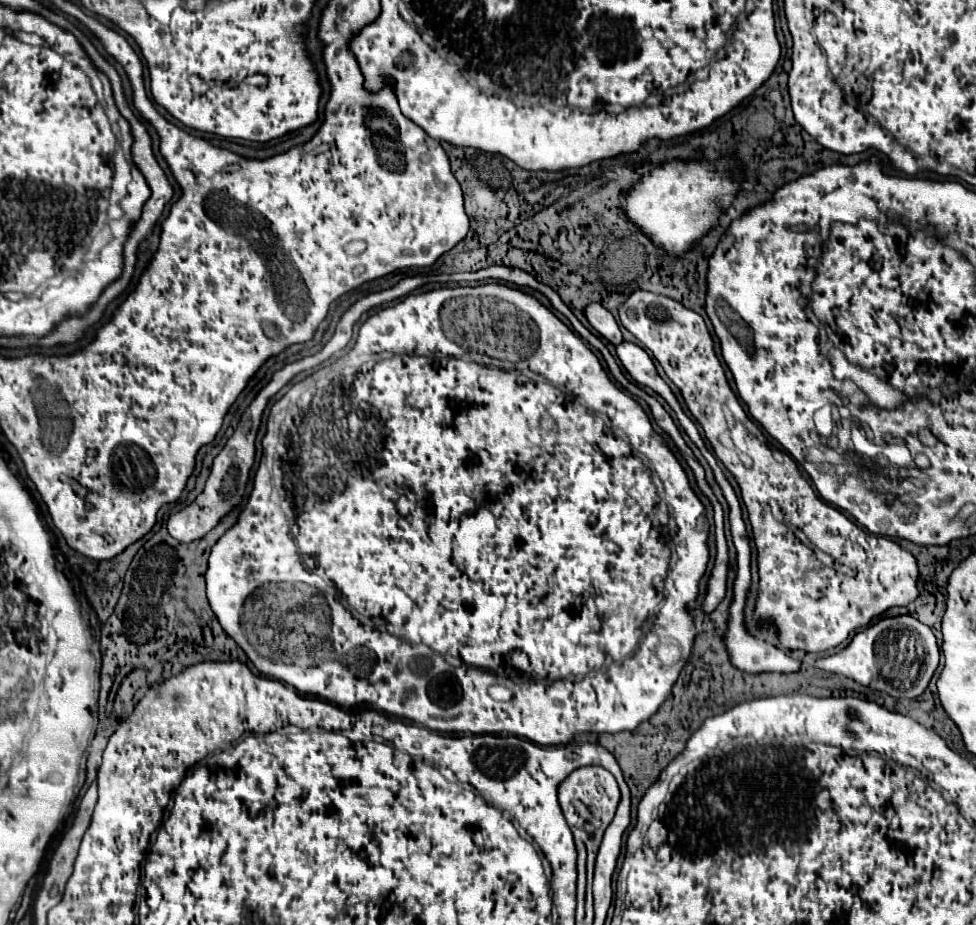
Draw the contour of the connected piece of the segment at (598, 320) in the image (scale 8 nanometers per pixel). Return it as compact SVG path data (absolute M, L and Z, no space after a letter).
M591 303L585 309L585 317L589 319L589 323L593 325L593 329L597 329L607 341L611 341L613 345L619 345L623 341L621 335L621 327L615 321L615 317L601 305L601 303Z

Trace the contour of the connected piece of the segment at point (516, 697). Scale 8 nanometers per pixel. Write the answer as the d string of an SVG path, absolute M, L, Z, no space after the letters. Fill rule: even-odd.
M487 283L487 285L477 285L477 287L439 287L439 289L433 289L433 291L427 291L427 293L411 293L411 295L409 295L409 297L405 297L405 299L403 299L403 301L399 301L399 303L397 303L397 305L393 305L393 307L387 307L387 309L381 309L381 311L377 311L377 313L373 313L373 315L371 315L371 317L367 317L367 319L365 319L365 323L363 323L363 325L361 325L361 329L359 329L359 335L357 335L357 341L355 341L355 345L353 345L353 349L351 349L351 351L349 351L349 353L347 353L347 355L343 355L343 357L339 357L339 359L337 359L337 361L333 361L333 363L331 363L331 365L327 365L327 367L319 367L319 369L317 369L317 371L315 371L315 373L311 373L311 375L307 375L307 377L305 377L305 379L303 379L303 381L301 381L301 383L295 383L295 385L291 385L291 389L289 389L289 391L287 391L287 393L285 393L285 395L283 395L283 397L281 397L281 399L278 399L278 400L277 400L277 401L275 401L275 402L274 402L274 403L273 403L273 405L272 405L272 406L271 406L271 409L270 409L270 414L269 414L269 417L268 417L268 420L267 420L267 423L266 423L266 427L267 427L267 434L266 434L266 435L265 435L265 437L266 437L266 436L267 436L267 435L268 435L268 436L269 436L269 435L270 435L270 436L275 436L275 437L276 437L276 438L277 438L277 440L279 440L279 443L277 443L277 447L275 447L275 457L273 457L273 471L271 471L271 473L273 473L273 483L275 483L275 491L277 491L277 493L275 493L275 497L273 497L273 495L271 495L271 491L273 491L273 485L271 485L271 473L269 473L269 470L268 470L268 469L267 469L267 468L266 468L266 467L260 467L260 466L259 466L259 468L258 468L258 469L257 469L257 471L256 471L256 473L255 473L255 477L254 477L254 482L253 482L253 489L252 489L252 492L251 492L251 494L250 494L250 496L249 496L249 498L248 498L248 500L247 500L247 503L246 503L246 505L245 505L245 507L243 507L243 511L241 511L241 513L239 513L239 517L237 517L237 523L235 523L235 525L233 525L233 527L231 527L231 529L229 529L229 531L227 531L227 533L225 533L225 535L223 535L223 537L221 537L221 539L219 539L219 541L217 541L217 543L215 543L215 545L213 545L213 549L211 549L211 555L209 555L209 569L207 569L207 573L205 573L205 579L207 579L207 599L209 599L209 605L211 605L211 609L213 609L213 613L215 613L215 615L217 615L217 619L219 619L219 623L221 623L221 627L223 627L223 629L225 629L225 631L227 631L227 635L229 635L229 637L233 637L233 639L235 639L235 643L237 643L237 645L239 645L239 647L241 647L241 649L243 649L243 651L245 651L245 655L247 655L247 657L249 657L249 661L251 661L251 663L253 663L253 665L255 665L255 667L257 667L257 671L259 671L259 673L263 673L263 675L269 675L269 677L275 677L275 679L277 679L277 681L285 681L285 683L289 683L289 685L291 685L291 687L295 687L295 689L297 689L297 691L301 691L301 693L311 693L311 695L319 695L319 697L323 697L323 699L327 699L327 701L331 701L331 703L335 703L335 705L339 705L339 707L345 707L345 709L353 709L353 707L355 707L355 705L371 705L371 707L375 707L375 709L379 709L379 711L383 711L383 713L387 713L387 715L395 715L395 717L401 717L401 719L409 719L409 721L413 721L413 723L417 723L417 725L423 725L423 727L427 727L427 729L431 729L431 731L439 731L439 733L469 733L469 734L473 734L473 735L485 735L485 734L491 734L491 735L497 735L497 734L498 734L498 733L499 733L499 734L503 734L503 733L504 733L504 734L513 734L513 735L521 735L521 737L527 737L527 739L529 739L529 741L533 741L533 743L539 743L539 745L565 745L565 743L569 743L569 741L573 741L573 739L575 739L575 737L577 737L577 735L583 735L583 733L593 733L593 735L601 735L601 733L621 733L621 731L633 731L633 729L637 729L637 727L639 727L639 725L641 725L641 723L643 723L643 721L647 721L647 719L649 719L649 717L651 717L651 715L653 715L653 713L655 713L655 711L657 711L657 709L659 709L659 707L661 707L661 705L663 705L663 701L667 701L667 699L669 699L669 697L671 697L671 689L673 689L673 685L675 685L675 681L677 681L677 677L679 677L679 673L681 673L681 671L683 671L683 667L685 667L685 665L687 665L687 659L689 659L689 657L691 657L691 649L693 649L693 643L695 643L695 637L697 637L697 631L695 631L695 621L693 621L693 615L691 615L691 611L693 611L693 603L695 603L695 601L697 601L697 597L699 597L699 581L701 581L701 579L703 579L703 575L705 575L705 571L707 571L707 563L709 563L709 545L707 545L707 541L709 541L709 529L710 529L710 526L709 526L709 523L708 523L708 522L707 522L707 518L706 518L706 517L705 517L705 516L706 516L706 510L705 510L705 505L703 505L703 503L701 503L701 499L699 499L699 497L697 497L697 495L695 495L695 491L693 491L693 487L691 487L691 483L689 483L689 477L687 477L687 473L685 473L685 469L683 469L683 465L681 465L681 463L679 463L679 459L677 459L677 457L675 457L675 453L673 453L673 449L671 449L671 447L669 447L669 445L667 445L667 443L665 443L665 439L663 439L663 437L661 437L661 435L657 435L657 431L655 431L655 429L653 429L653 425L651 425L651 419L649 419L649 415L647 415L647 413L645 413L645 411L643 411L643 407L641 407L641 405L639 405L639 403L637 403L637 401L635 401L635 399L633 399L633 397L631 397L631 395L629 395L629 393L625 393L625 391L623 391L623 389L619 389L619 387L617 387L617 385L615 385L615 383L613 383L613 381L611 381L611 379L609 379L609 377L607 377L607 373L605 373L605 369L603 369L603 367L601 367L601 363L599 363L599 359L597 359L597 355L595 355L595 353L593 353L593 351L591 351L591 349L589 349L589 345L587 345L587 343L583 343L583 339L581 339L581 337L577 337L577 335L575 335L575 333L573 333L573 331L571 331L571 329L569 329L569 327L567 327L567 325L565 325L565 323L563 323L563 321L561 321L561 319L559 319L559 317L555 317L555 313L551 313L551 311L549 311L549 309L547 309L547 307L545 307L545 305L543 305L543 303L539 303L539 301L537 301L537 299L535 299L535 297L531 297L531 295L527 295L527 293L523 293L523 291L521 291L521 289L515 289L515 287L509 287L509 285L503 285L503 283ZM453 299L455 299L455 305L457 305L457 313L463 313L463 315L469 315L469 319L477 319L477 321L487 321L487 319L491 319L491 317L493 317L493 299L495 299L495 301L497 301L497 305L495 305L495 315L499 315L499 319L503 319L503 317L505 317L505 323L523 323L523 339L527 339L527 357L529 357L529 359L527 359L527 369L531 369L531 371L533 371L533 373L537 373L537 375L535 375L535 377L525 377L525 375L523 375L523 373L519 373L519 371L517 371L517 369L513 369L513 371L507 371L507 369L501 369L501 367L495 367L495 365L483 365L483 363L475 363L475 361L471 361L471 359L459 359L459 357L463 357L463 349L459 349L459 345L455 345L455 357L451 357L451 355L445 355L445 353L441 353L441 351L439 351L439 345L447 345L447 335L445 335L445 333L443 333L443 327L441 327L441 307L443 307L443 305L445 305L445 303L449 303L449 301L453 301ZM397 345L417 345L417 347L421 347L421 349L417 349L417 351L413 351L413 353L411 353L411 355L409 355L409 353L397 353ZM667 505L671 505L671 507L673 507L673 517L675 517L675 521L677 521L677 535L675 535L675 537L673 537L673 548L672 548L672 556L671 556L671 547L669 547L669 539L667 539L667 533L665 533L665 525L667 525L667 523L669 523L669 511L667 511ZM699 521L701 521L701 522L702 522L702 524L703 524L703 529L699 529L699 527L697 527L697 524L698 524L698 523L699 523ZM315 575L317 575L317 577L319 577L319 579L321 579L321 583L317 583L317 585L315 585ZM265 583L299 583L299 585L265 585ZM241 609L243 609L243 615L241 615L241 619L243 619L243 629L247 629L247 637L251 637L251 643L249 643L249 641L247 641L247 637L245 637L245 633L243 633L243 629L241 629L241 621L239 621L239 613L241 613ZM279 617L287 617L287 621L291 621L291 617L295 617L295 625L303 625L303 629L299 629L299 633L291 633L291 625L287 625L287 637L273 637L273 647L269 647L269 649L265 649L265 657L263 657L263 655L261 655L261 653L255 653L255 649L251 649L251 645L263 645L263 647L267 647L267 645L269 645L269 643L271 643L271 635L273 635L273 633L275 633L275 631L277 631L277 623L279 623ZM645 631L647 631L647 635L645 635L645 637L649 637L649 635L653 635L653 643L645 643L645 637L643 637L643 633L645 633ZM663 639L669 639L669 641L675 641L675 643L679 643L679 645L681 645L681 649L683 649L683 659L681 659L681 661L679 661L679 663L677 663L677 665L675 665L675 667L663 667L663 665L661 665L661 663L659 663L659 659L657 659L657 657L655 657L655 645L657 645L657 643L659 643L659 641L663 641ZM493 685L503 685L503 687L507 687L507 689L509 689L509 691L513 691L513 693L511 693L511 699L509 699L509 701L507 701L507 703L501 703L501 701L497 701L497 699L493 699L493 697L491 697L491 695L489 695L489 687L493 687Z

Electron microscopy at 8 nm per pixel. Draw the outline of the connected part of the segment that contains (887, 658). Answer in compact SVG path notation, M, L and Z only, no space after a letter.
M897 615L897 617L883 617L877 623L869 625L867 631L857 633L849 647L835 653L835 657L823 657L815 663L819 669L845 675L861 685L867 685L877 691L885 691L891 697L919 697L937 665L939 665L939 645L935 633L911 615Z

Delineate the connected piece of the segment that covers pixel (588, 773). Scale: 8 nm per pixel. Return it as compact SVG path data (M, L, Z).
M579 767L575 769L575 773L571 773L561 785L559 785L559 805L573 805L573 799L587 799L589 793L587 791L609 791L609 807L613 807L613 815L615 815L615 807L619 803L619 786L614 776L603 769L603 767Z

